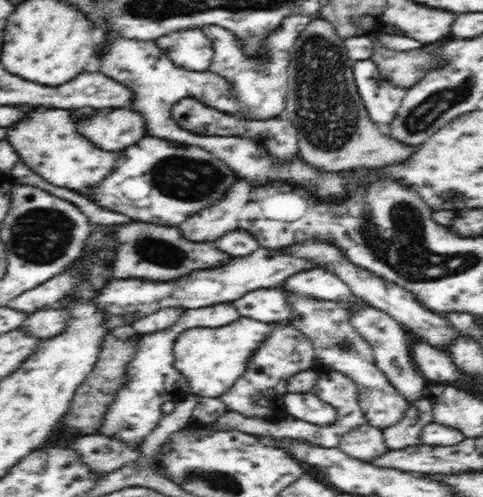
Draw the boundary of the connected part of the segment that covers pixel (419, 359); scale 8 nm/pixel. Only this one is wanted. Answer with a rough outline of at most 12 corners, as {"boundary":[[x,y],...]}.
{"boundary":[[412,343],[418,371],[433,381],[463,379],[445,348]]}

